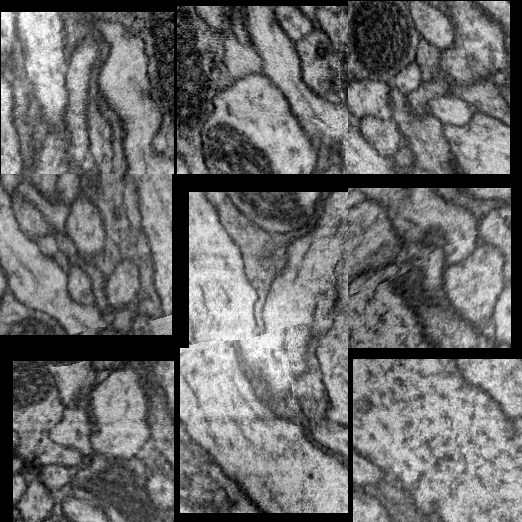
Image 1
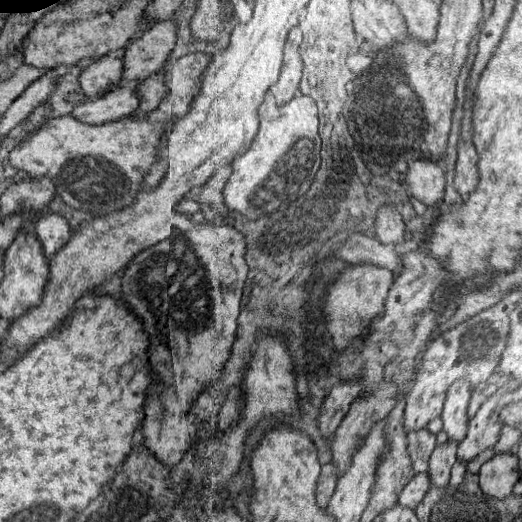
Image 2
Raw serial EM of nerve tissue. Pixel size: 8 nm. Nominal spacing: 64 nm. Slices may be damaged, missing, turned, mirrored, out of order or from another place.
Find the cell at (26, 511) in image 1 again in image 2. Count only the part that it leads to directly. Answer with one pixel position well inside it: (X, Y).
(443, 459)

